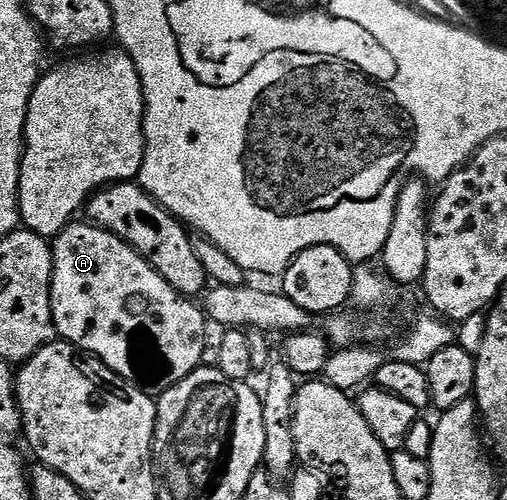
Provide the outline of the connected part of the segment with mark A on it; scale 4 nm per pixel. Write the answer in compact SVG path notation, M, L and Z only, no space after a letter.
M72 221L71 225L65 227L53 240L55 267L51 273L51 311L53 312L58 337L64 342L71 342L79 350L97 356L113 372L117 372L125 380L129 380L137 386L144 387L148 394L152 396L164 394L169 388L173 388L181 380L185 380L185 376L189 376L194 370L200 369L203 361L203 349L205 348L207 318L196 303L195 306L191 303L194 301L188 295L177 293L124 238L118 238L112 230L104 230L102 226L96 226L90 221L79 221Z

